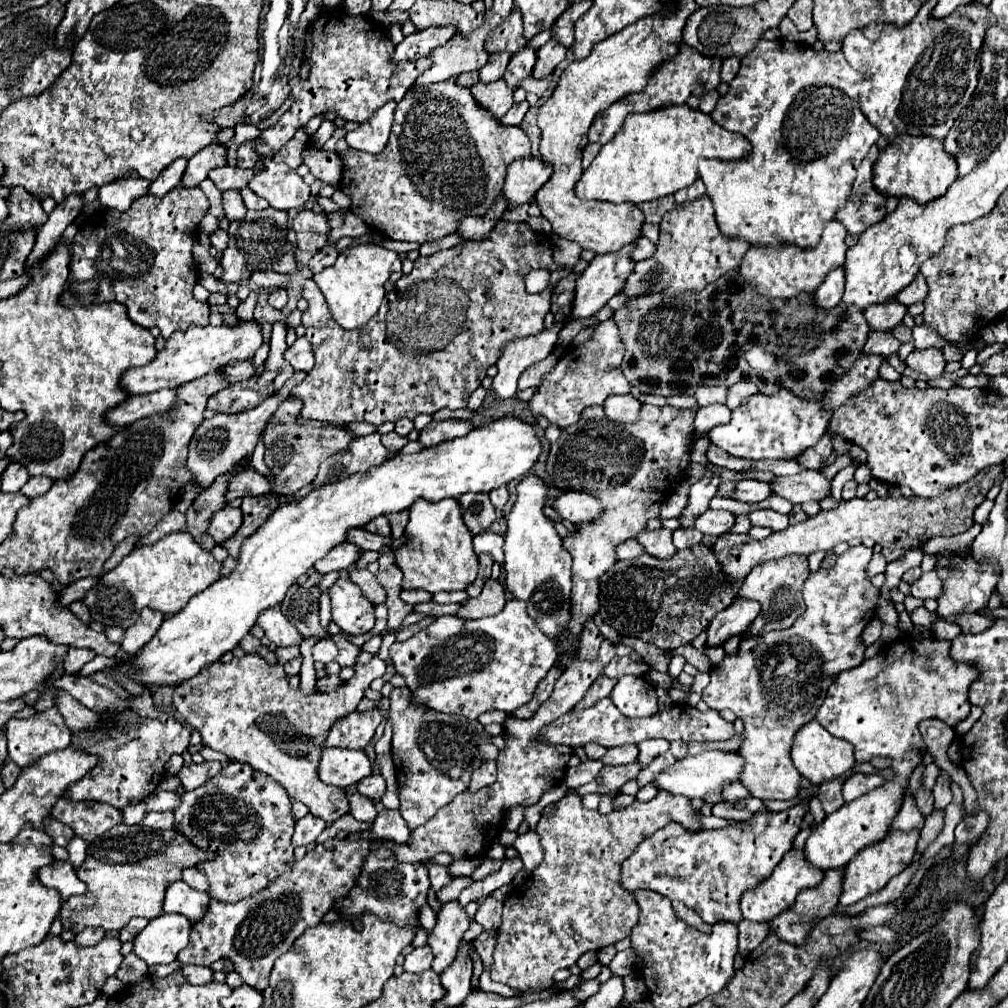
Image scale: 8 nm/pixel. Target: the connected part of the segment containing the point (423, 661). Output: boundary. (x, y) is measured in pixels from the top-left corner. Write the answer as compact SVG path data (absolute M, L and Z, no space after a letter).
M518 600L506 602L504 610L496 616L464 620L458 616L436 618L428 628L414 634L406 642L394 642L390 648L390 658L394 660L396 672L406 680L412 692L412 702L428 706L444 714L460 714L476 720L488 710L502 710L512 714L516 708L528 704L536 690L536 684L548 674L556 660L556 646L546 638L532 618L526 614L526 604Z

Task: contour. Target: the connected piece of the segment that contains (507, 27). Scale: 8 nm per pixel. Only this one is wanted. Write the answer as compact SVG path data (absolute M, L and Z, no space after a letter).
M514 8L500 26L496 26L488 40L486 40L486 50L492 52L510 52L516 54L526 44L526 38L522 34L522 14Z

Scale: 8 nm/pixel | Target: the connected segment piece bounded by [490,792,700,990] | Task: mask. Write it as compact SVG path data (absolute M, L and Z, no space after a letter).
M570 792L556 804L552 814L540 816L534 832L540 836L544 858L540 866L530 874L526 884L518 886L504 900L502 926L498 928L490 968L492 980L508 984L516 990L544 990L554 984L552 974L556 970L570 968L584 952L598 952L604 946L612 946L616 944L616 936L626 938L634 928L634 922L638 922L638 904L634 902L632 892L624 890L620 884L620 866L644 838L652 836L658 828L664 828L670 822L680 822L690 830L700 830L698 812L690 806L690 800L674 794L656 794L646 804L634 800L628 808L614 810L604 816L600 812L586 810L580 802L580 796Z

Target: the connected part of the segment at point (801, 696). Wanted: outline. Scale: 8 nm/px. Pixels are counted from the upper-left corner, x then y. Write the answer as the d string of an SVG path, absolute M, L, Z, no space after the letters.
M860 544L840 554L830 570L820 568L818 572L812 572L802 586L806 610L802 616L796 618L790 628L762 632L756 636L742 636L738 652L734 656L726 656L722 664L712 666L710 670L710 684L702 692L702 700L714 710L732 710L744 722L744 740L738 748L738 754L744 758L740 782L750 790L752 796L760 800L792 800L798 796L802 776L798 774L790 758L792 740L796 732L816 716L834 678L842 670L856 668L864 662L866 646L860 634L866 624L874 618L878 598L878 588L872 586L870 578L866 576L870 558L872 548Z

